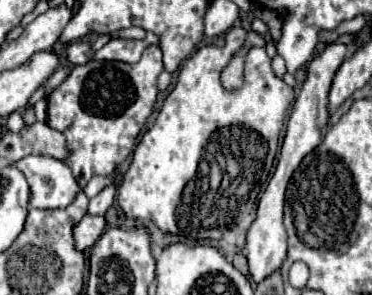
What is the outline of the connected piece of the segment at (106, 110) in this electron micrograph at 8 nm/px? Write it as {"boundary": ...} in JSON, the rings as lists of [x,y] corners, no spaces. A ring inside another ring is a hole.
{"boundary":[[[149,45],[133,65],[97,59],[75,65],[63,85],[47,97],[47,125],[65,135],[71,151],[65,163],[71,167],[81,187],[85,187],[93,175],[113,175],[117,165],[131,153],[139,131],[153,111],[157,99],[157,75],[161,69],[161,49]]]}

